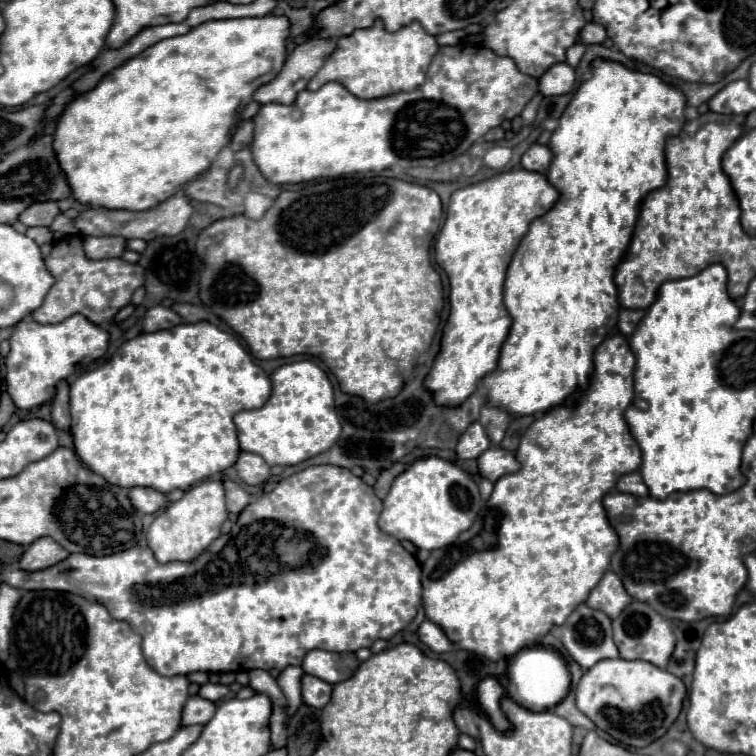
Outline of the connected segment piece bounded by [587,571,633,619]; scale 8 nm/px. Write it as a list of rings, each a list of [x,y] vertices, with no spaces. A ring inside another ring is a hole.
[[[607,571],[603,579],[595,585],[595,589],[589,593],[587,605],[591,609],[603,611],[609,619],[617,619],[619,613],[631,603],[633,599],[625,593],[625,587],[621,585],[621,579],[613,573]]]

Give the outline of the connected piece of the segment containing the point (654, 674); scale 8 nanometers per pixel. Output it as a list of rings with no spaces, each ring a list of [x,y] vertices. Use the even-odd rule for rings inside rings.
[[[603,659],[593,665],[577,685],[577,707],[597,729],[609,733],[629,747],[645,747],[665,735],[677,719],[685,697],[685,685],[679,677],[647,661]]]

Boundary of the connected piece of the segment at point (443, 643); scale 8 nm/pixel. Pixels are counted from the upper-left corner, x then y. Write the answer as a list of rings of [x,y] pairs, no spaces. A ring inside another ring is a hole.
[[[423,621],[419,625],[419,631],[417,635],[421,635],[421,641],[435,653],[445,653],[445,651],[451,651],[453,649],[453,643],[445,637],[443,629],[431,621]]]

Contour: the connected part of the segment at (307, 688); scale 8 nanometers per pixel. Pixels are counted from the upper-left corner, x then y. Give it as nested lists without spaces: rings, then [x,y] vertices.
[[[303,675],[301,679],[301,695],[303,695],[303,703],[321,709],[323,705],[327,705],[329,697],[331,697],[331,685],[313,677],[313,675]]]

